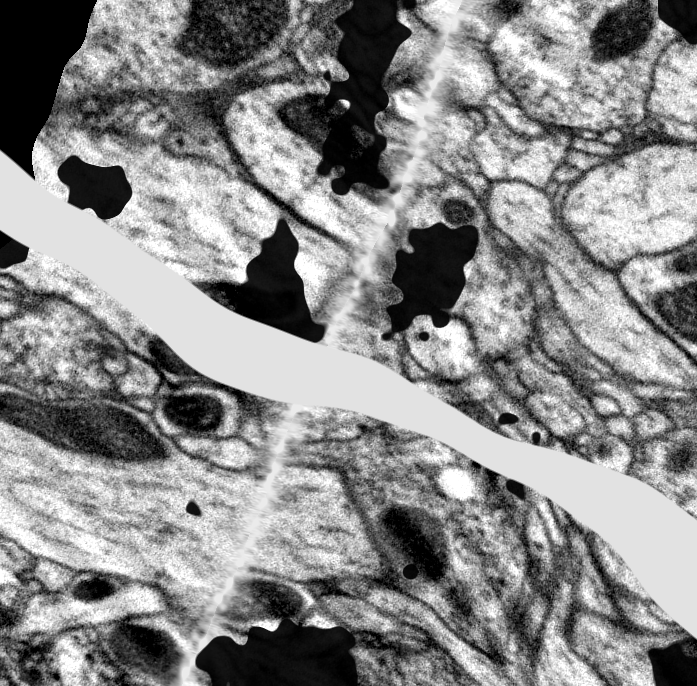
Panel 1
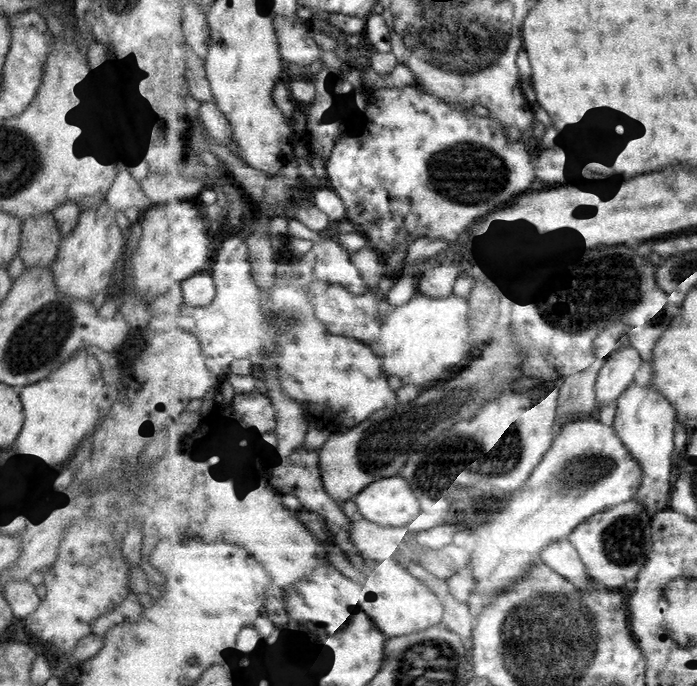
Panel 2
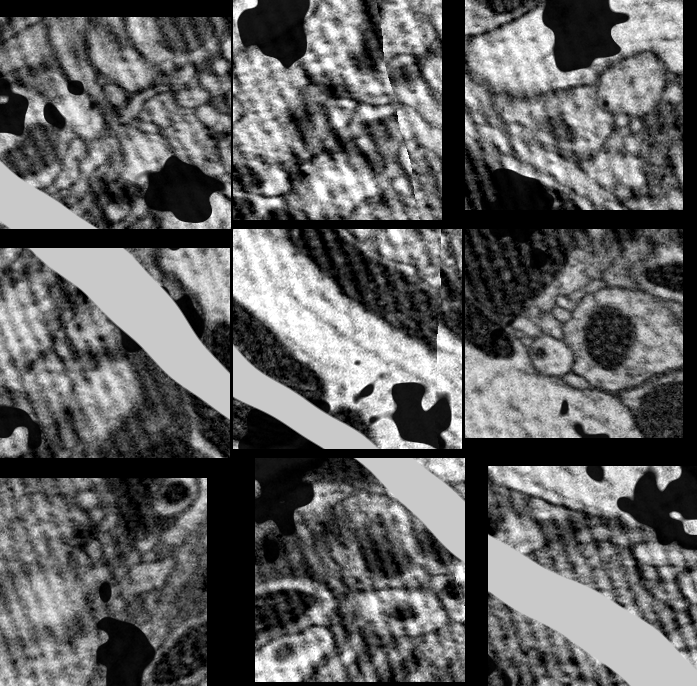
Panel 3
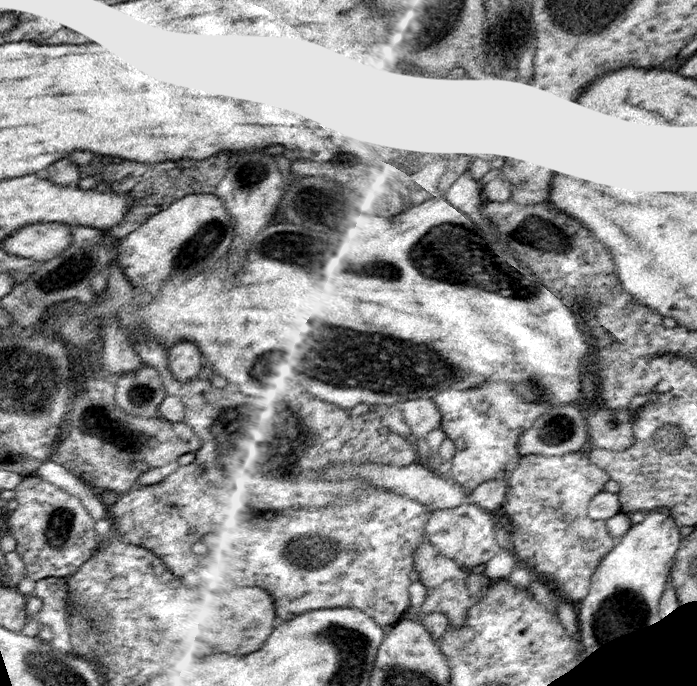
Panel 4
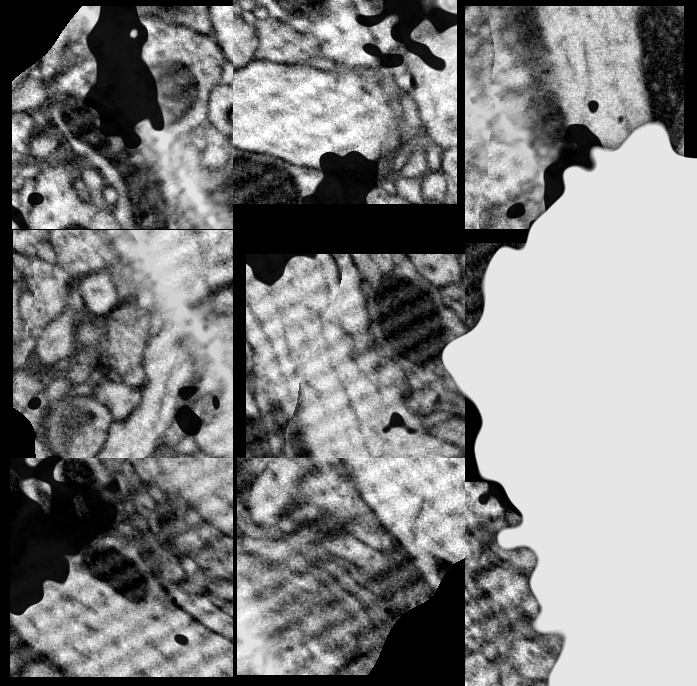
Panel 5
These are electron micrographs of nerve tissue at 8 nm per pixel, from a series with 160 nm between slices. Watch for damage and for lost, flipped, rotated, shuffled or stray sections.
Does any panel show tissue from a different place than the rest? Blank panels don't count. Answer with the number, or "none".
2

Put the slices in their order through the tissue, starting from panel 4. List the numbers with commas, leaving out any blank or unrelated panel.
4, 3, 5, 1

